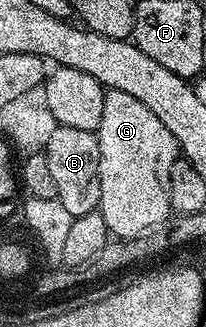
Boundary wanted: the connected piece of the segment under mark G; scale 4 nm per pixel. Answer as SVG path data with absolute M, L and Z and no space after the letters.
M106 90L103 100L103 120L95 133L99 144L99 180L101 181L99 209L103 220L114 239L137 237L171 214L169 173L171 164L175 164L179 156L175 136L171 136L171 132L163 128L159 116L155 116L155 112L147 108L147 104L135 100L135 96L127 96L127 92L118 90Z

